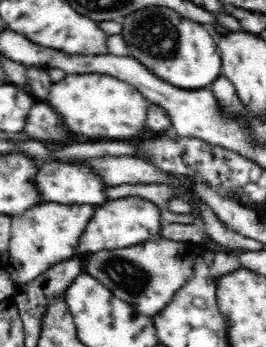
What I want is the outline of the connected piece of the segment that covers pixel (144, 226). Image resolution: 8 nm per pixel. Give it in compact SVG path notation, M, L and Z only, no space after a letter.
M127 196L106 201L99 206L100 208L94 212L94 218L88 222L84 234L78 242L78 248L76 248L78 258L100 250L116 250L116 248L136 246L140 242L146 242L150 238L159 236L160 209L154 202L138 196Z

